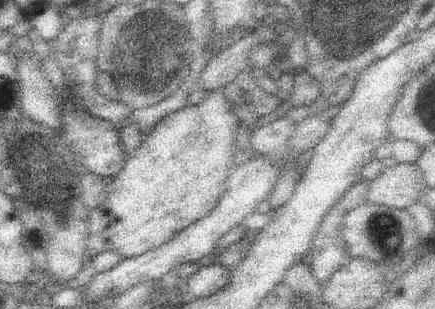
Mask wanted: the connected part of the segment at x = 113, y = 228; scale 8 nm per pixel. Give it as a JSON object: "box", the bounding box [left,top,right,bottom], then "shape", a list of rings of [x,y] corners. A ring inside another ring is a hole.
{"box":[87,89,242,260],"shape":[[[220,89],[207,92],[200,104],[187,105],[161,117],[160,124],[148,134],[140,148],[113,179],[108,181],[108,194],[103,205],[88,214],[87,252],[90,258],[108,250],[117,252],[122,260],[134,258],[170,242],[179,232],[208,216],[226,192],[228,178],[237,168],[234,156],[239,150],[236,134],[242,125],[236,115],[239,100],[231,101]]]}

